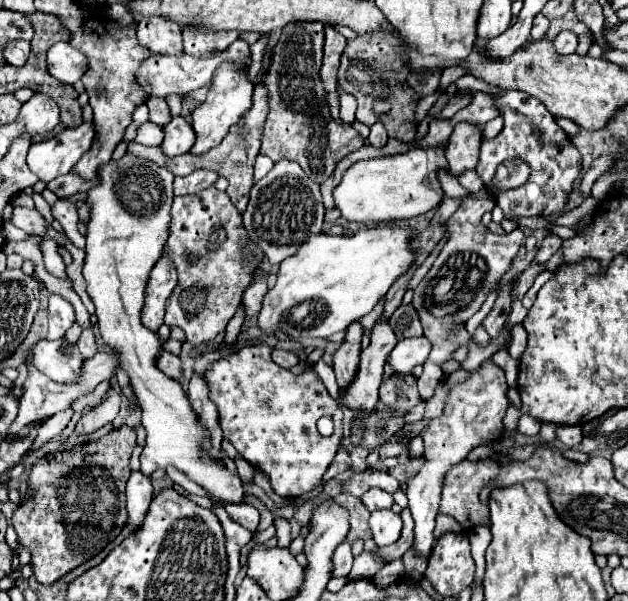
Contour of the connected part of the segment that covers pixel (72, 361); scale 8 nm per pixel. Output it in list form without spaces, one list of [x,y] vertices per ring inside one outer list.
[[[37,339],[27,351],[27,359],[31,359],[33,367],[57,383],[75,381],[83,363],[77,345],[69,345],[65,339]]]

